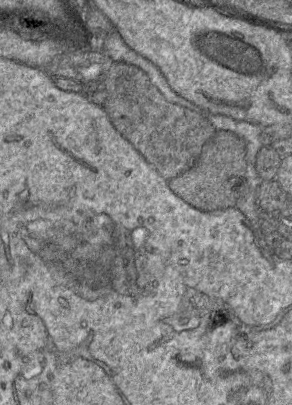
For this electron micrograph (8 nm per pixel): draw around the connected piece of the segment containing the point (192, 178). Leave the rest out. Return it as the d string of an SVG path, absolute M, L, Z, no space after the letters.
M216 130L203 146L194 165L168 181L170 190L192 207L201 211L215 211L235 207L245 191L247 146L241 137L227 130Z

